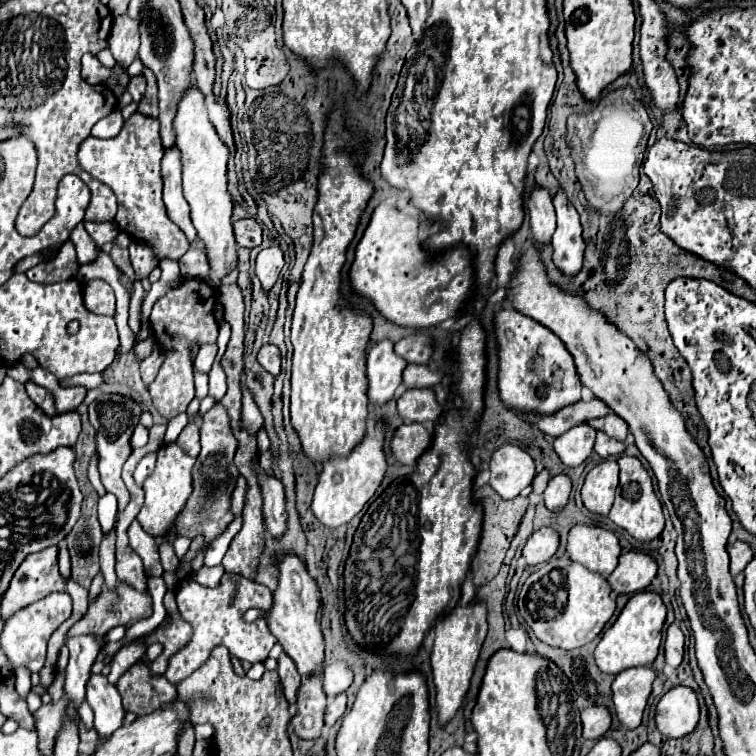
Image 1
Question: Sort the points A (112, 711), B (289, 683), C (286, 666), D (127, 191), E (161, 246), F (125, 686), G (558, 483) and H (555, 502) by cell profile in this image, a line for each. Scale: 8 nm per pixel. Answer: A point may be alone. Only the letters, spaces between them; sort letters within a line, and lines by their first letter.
A
B C
D E
F
G H

